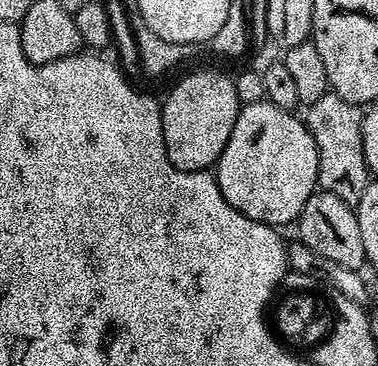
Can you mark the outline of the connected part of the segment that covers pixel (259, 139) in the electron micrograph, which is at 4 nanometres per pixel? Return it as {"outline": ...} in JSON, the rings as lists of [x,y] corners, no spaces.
{"outline":[[[266,99],[243,105],[237,123],[233,123],[229,143],[225,143],[225,151],[221,151],[213,169],[227,202],[241,215],[266,225],[284,227],[290,221],[292,224],[319,183],[313,135],[295,115]]]}

